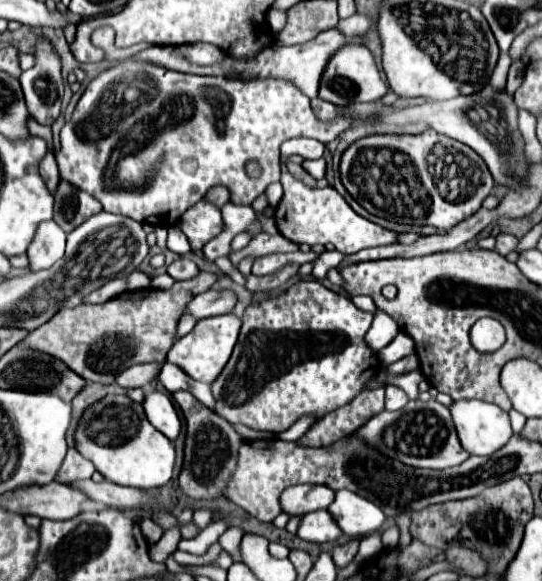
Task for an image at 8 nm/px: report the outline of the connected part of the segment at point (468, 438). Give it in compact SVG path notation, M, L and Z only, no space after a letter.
M466 398L464 402L452 402L450 414L462 448L468 454L494 454L514 434L510 428L508 414L500 410L496 404Z

